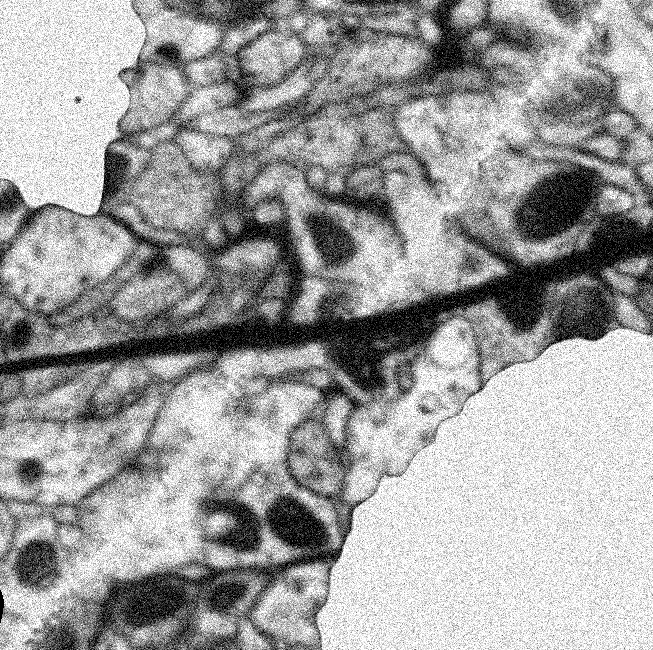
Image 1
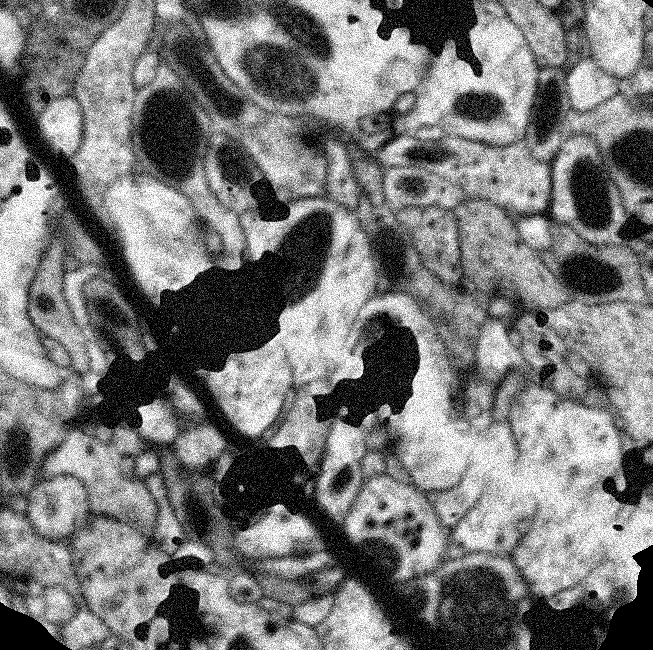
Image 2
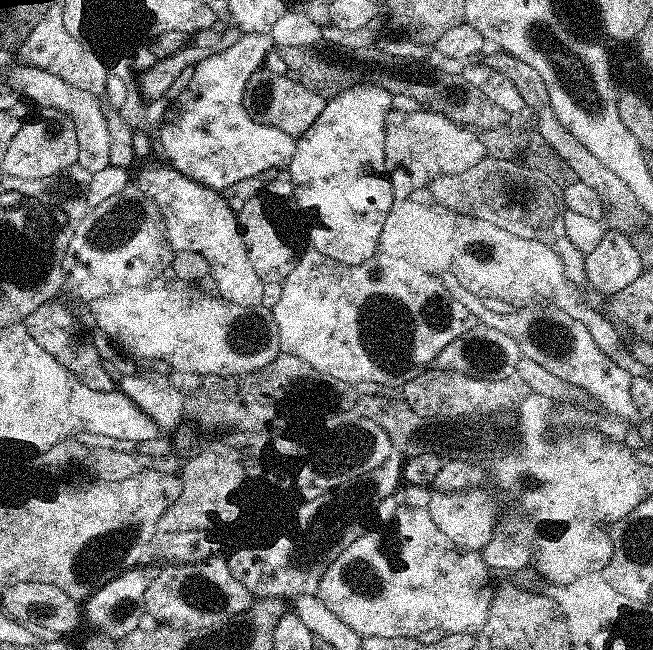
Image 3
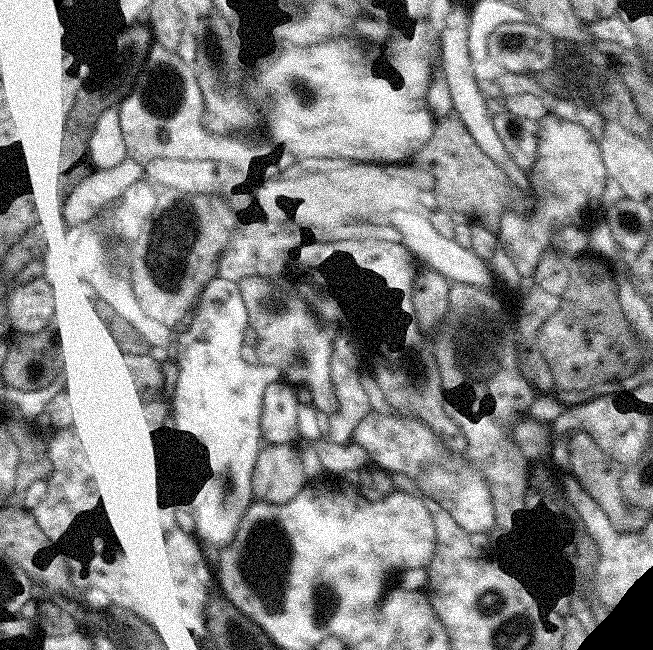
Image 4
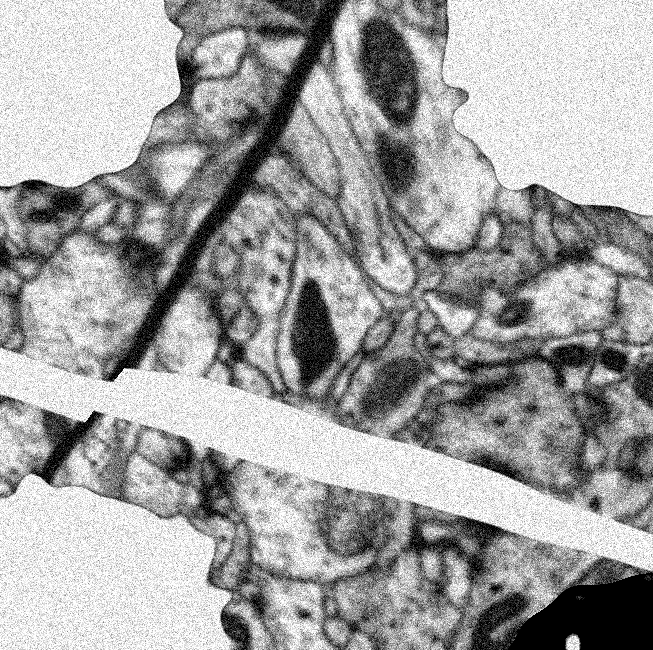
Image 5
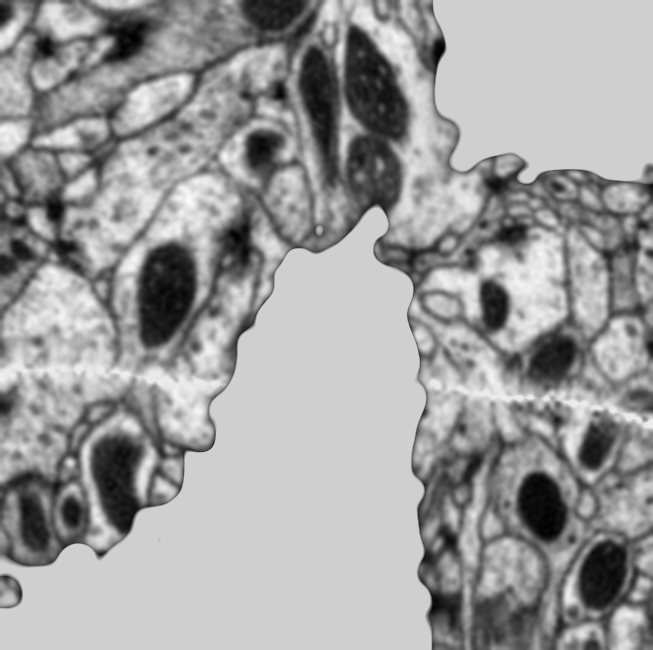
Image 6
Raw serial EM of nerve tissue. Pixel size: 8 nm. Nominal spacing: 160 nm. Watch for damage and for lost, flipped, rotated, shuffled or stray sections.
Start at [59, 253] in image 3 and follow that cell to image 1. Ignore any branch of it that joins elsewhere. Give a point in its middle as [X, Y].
[48, 465]

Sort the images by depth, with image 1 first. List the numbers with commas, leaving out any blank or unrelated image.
1, 4, 5, 6, 2, 3

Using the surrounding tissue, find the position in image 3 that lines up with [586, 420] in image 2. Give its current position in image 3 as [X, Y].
[47, 448]

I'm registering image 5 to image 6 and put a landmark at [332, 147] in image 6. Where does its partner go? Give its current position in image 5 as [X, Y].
[332, 94]

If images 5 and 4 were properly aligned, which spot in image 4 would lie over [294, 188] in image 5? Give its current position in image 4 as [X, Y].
[248, 245]

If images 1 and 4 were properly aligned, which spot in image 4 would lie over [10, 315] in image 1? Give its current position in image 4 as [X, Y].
[651, 499]

